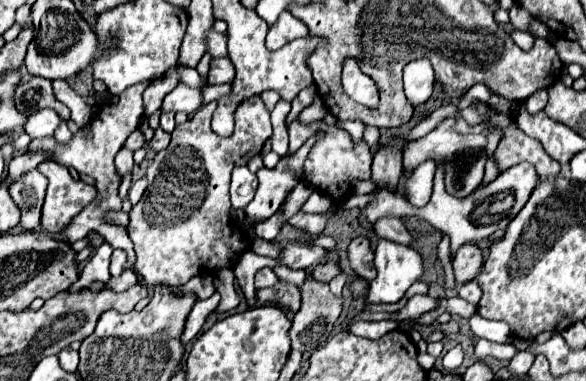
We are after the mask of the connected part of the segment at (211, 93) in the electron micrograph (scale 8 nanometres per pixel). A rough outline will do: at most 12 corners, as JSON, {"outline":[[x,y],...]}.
{"outline":[[231,84],[203,86],[201,90],[203,102],[225,98]]}

